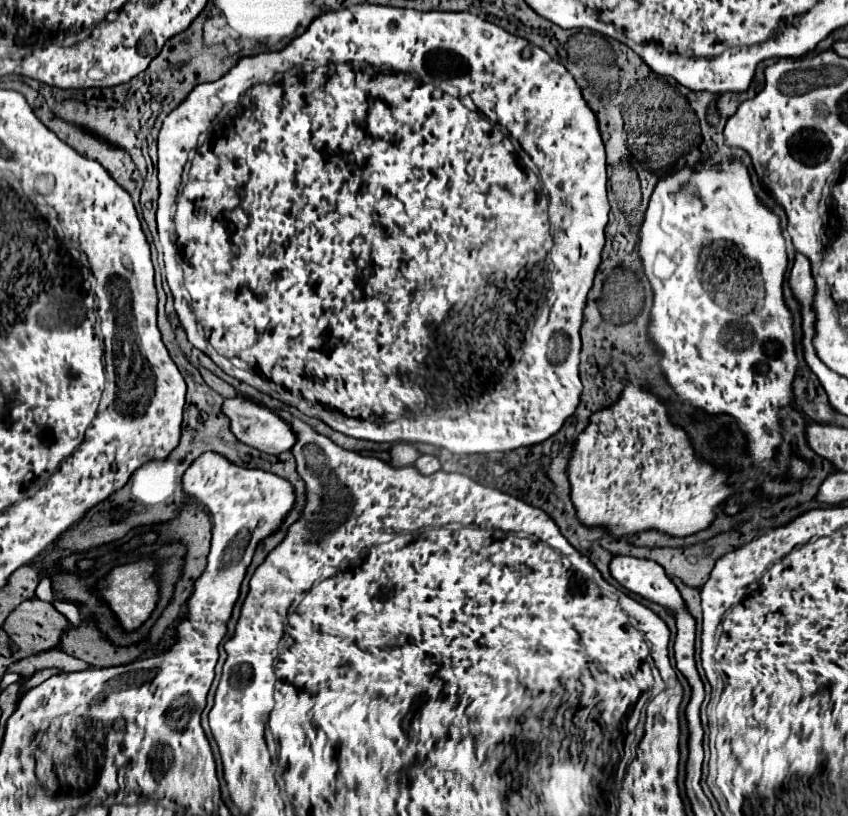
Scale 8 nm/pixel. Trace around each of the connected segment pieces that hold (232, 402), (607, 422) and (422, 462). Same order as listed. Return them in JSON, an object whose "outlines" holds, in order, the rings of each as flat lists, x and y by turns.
{"outlines":[[[232,397,232,399,224,399,222,403,222,413,230,419,230,431,234,433,234,437,238,441,242,441,244,445,250,445,262,453,270,453,270,455,280,455,284,451,290,451,292,445,296,443,296,435,290,431,290,425,286,421,282,421,274,411,264,409,258,403,246,401,242,397]],[[634,385,624,389,618,403,590,417,590,425,580,433,568,465,570,495,578,519,588,527,606,527,616,537,634,535,646,529,658,529,672,537,686,537,702,531,714,517,714,507,722,503,726,495,736,491,736,487,726,485,726,477,726,471,716,471,694,455,686,433,670,423,666,405,642,387]],[[420,455,414,467,416,467,420,473,424,473,424,475,432,475,434,471,440,469,440,461,438,461,434,455]]]}

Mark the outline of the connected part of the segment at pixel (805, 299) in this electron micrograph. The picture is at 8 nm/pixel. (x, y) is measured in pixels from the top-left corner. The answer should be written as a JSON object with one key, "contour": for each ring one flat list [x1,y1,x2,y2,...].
{"contour":[[798,253,795,256,794,267,790,271,790,287,802,305,802,321,810,323,814,331,816,313,814,313,814,301,810,301,810,271,812,271,810,261,802,253]]}

